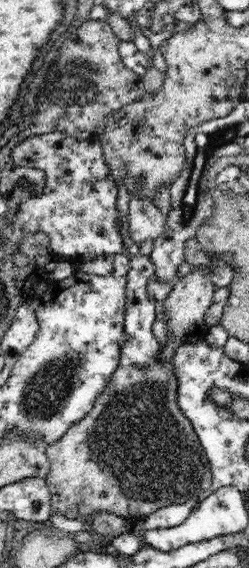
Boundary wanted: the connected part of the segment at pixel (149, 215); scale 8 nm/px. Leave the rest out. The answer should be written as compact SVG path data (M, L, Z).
M130 194L129 211L127 212L129 229L127 233L134 243L140 245L148 238L154 240L162 236L166 217L160 213L152 200L141 198L137 194Z

